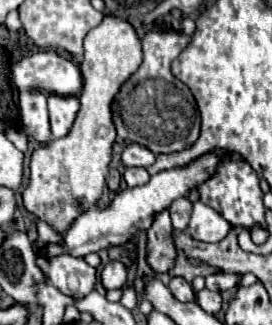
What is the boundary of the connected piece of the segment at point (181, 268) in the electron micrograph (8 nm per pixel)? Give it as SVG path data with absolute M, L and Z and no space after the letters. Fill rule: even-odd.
M181 254L177 256L177 262L173 266L173 270L169 270L167 274L169 276L183 276L187 280L193 280L195 276L207 276L207 274L213 274L213 272L219 272L211 266L203 266L203 264L193 264L191 260L185 260Z

